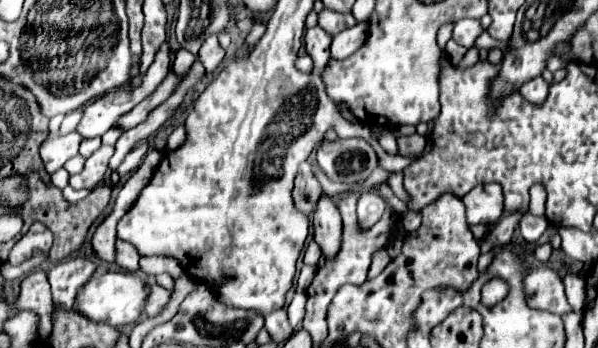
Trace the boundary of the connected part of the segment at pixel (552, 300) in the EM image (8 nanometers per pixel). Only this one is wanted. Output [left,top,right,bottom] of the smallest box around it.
[525,265,571,315]

